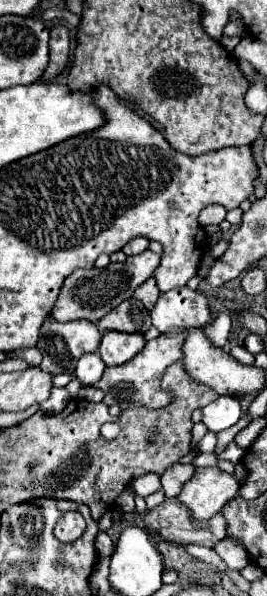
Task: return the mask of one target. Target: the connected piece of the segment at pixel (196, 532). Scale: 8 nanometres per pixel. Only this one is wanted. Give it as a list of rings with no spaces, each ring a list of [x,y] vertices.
[[[165,499],[165,503],[161,503],[159,507],[147,511],[143,521],[151,535],[161,535],[161,539],[177,543],[177,545],[195,543],[195,545],[203,545],[203,547],[213,547],[215,543],[226,537],[227,524],[221,512],[209,521],[193,521],[191,513],[187,509],[183,509],[183,505],[177,499]]]

